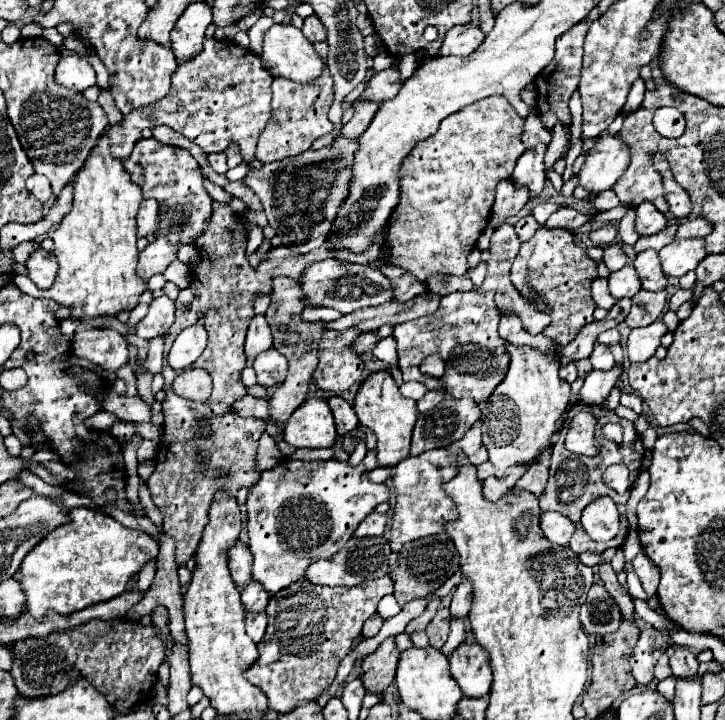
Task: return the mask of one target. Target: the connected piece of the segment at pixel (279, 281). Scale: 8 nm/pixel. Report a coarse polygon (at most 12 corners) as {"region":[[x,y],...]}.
{"region":[[272,279],[266,321],[288,375],[268,405],[282,425],[306,401],[324,323],[304,323],[300,285]]}

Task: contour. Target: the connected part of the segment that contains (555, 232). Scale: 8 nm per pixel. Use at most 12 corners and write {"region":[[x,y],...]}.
{"region":[[540,227],[514,287],[568,345],[594,321],[596,261],[566,229]]}

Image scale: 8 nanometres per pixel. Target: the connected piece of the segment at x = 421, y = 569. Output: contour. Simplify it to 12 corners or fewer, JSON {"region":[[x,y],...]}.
{"region":[[446,533],[406,543],[390,571],[400,605],[432,595],[460,563]]}

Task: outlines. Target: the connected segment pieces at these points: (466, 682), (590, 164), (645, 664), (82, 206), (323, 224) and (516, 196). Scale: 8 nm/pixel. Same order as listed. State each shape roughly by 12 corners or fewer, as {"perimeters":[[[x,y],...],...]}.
{"perimeters":[[[464,641],[450,671],[466,697],[492,687],[488,651]],[[602,131],[578,173],[594,195],[628,169],[628,145]],[[644,629],[632,653],[638,685],[654,679],[654,665],[670,645],[658,629]],[[102,135],[52,235],[44,297],[94,321],[130,311],[140,187]],[[356,139],[252,169],[284,245],[310,253],[348,197]],[[502,181],[490,225],[496,229],[528,203],[528,191]]]}

